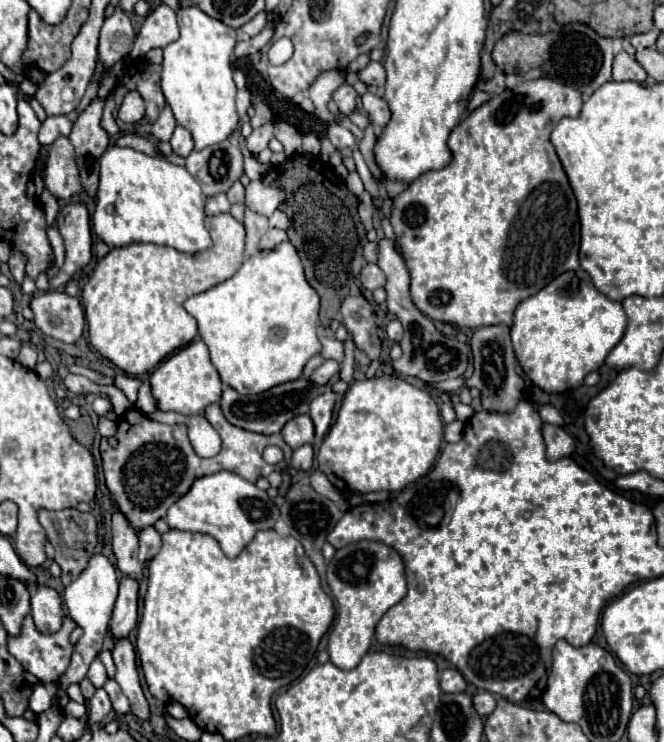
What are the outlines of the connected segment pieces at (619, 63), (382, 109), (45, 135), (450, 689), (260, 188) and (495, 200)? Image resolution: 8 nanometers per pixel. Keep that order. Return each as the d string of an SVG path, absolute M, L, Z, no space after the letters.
M621 51L615 55L615 61L613 61L613 79L615 81L645 81L647 73L633 57Z
M367 91L367 93L361 97L361 101L363 101L363 109L367 111L367 115L369 115L369 119L371 119L373 125L385 127L385 125L389 123L391 111L389 111L387 103L385 103L379 95L373 95L373 93Z
M57 115L57 117L47 117L47 121L41 125L39 131L39 143L41 145L51 145L57 137L69 135L73 123L67 119L67 115Z
M445 669L441 673L441 689L445 693L461 693L461 691L465 691L465 687L467 687L467 683L457 669Z
M261 180L251 181L245 191L247 191L247 195L245 195L247 207L265 217L271 217L273 211L279 207L279 203L285 197L281 189L267 186Z
M541 77L541 79L531 79L523 81L521 85L513 89L505 89L503 93L491 97L487 103L471 111L449 135L449 149L453 153L453 161L439 169L439 171L427 171L419 179L415 179L401 195L393 199L393 215L391 215L391 225L395 229L397 241L405 253L407 269L411 273L411 297L413 303L431 319L451 323L455 327L485 327L485 325L511 325L513 323L513 311L515 307L539 293L545 285L549 285L555 277L559 277L565 271L579 269L579 217L577 217L577 201L571 191L569 179L565 175L565 169L549 141L549 135L553 127L567 115L567 117L577 117L581 111L581 93L569 85L561 85L553 79Z

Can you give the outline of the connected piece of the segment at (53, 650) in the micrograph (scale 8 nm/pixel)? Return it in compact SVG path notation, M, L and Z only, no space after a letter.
M27 615L25 621L23 621L21 635L19 635L19 637L9 637L9 653L11 653L19 663L23 663L23 667L25 667L31 675L35 675L41 683L53 683L53 681L57 681L57 679L65 673L65 669L69 667L69 659L71 659L71 653L73 653L73 647L71 647L71 643L69 643L69 635L71 635L73 629L75 629L75 623L67 617L67 619L63 621L61 631L57 631L57 633L53 633L53 635L41 635L41 633L35 629L35 625L33 625L31 615Z

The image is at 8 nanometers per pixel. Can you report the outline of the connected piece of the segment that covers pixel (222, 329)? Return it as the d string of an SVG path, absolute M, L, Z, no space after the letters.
M289 239L281 241L277 249L245 259L231 279L187 299L185 309L197 319L199 335L209 347L211 361L217 367L221 381L239 393L263 393L273 385L301 377L305 363L321 351L321 343L317 339L319 295L307 283L301 257Z

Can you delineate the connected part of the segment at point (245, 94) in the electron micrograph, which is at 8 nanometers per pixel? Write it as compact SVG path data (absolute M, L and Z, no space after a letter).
M243 89L243 91L237 91L237 111L239 111L239 115L243 117L243 115L247 115L247 109L251 107L251 93L247 91L247 89Z

